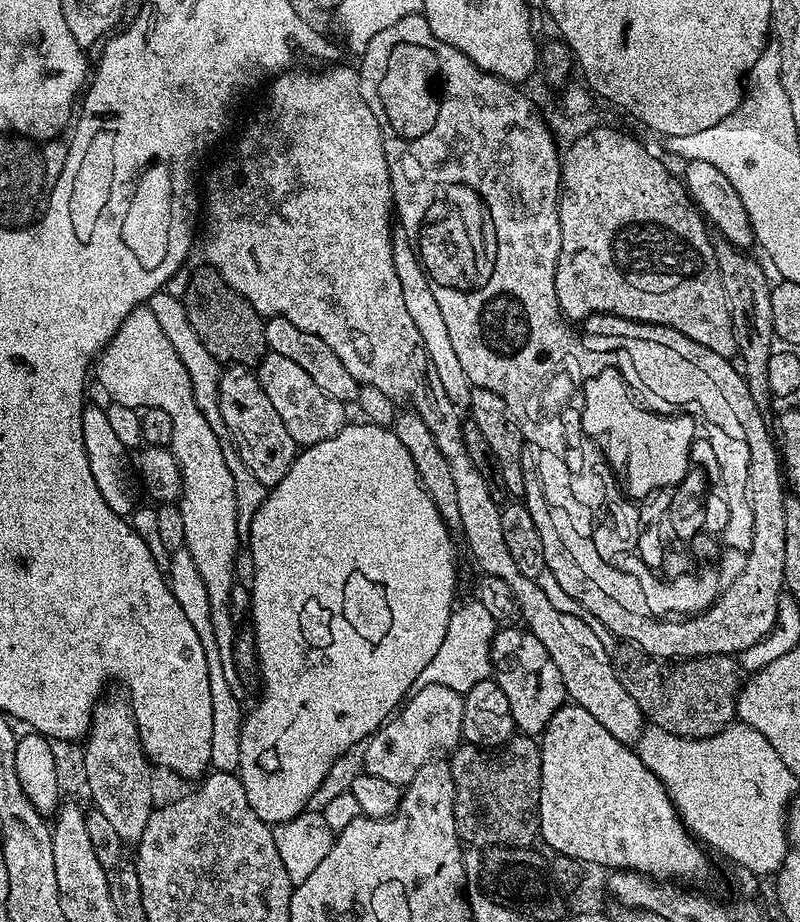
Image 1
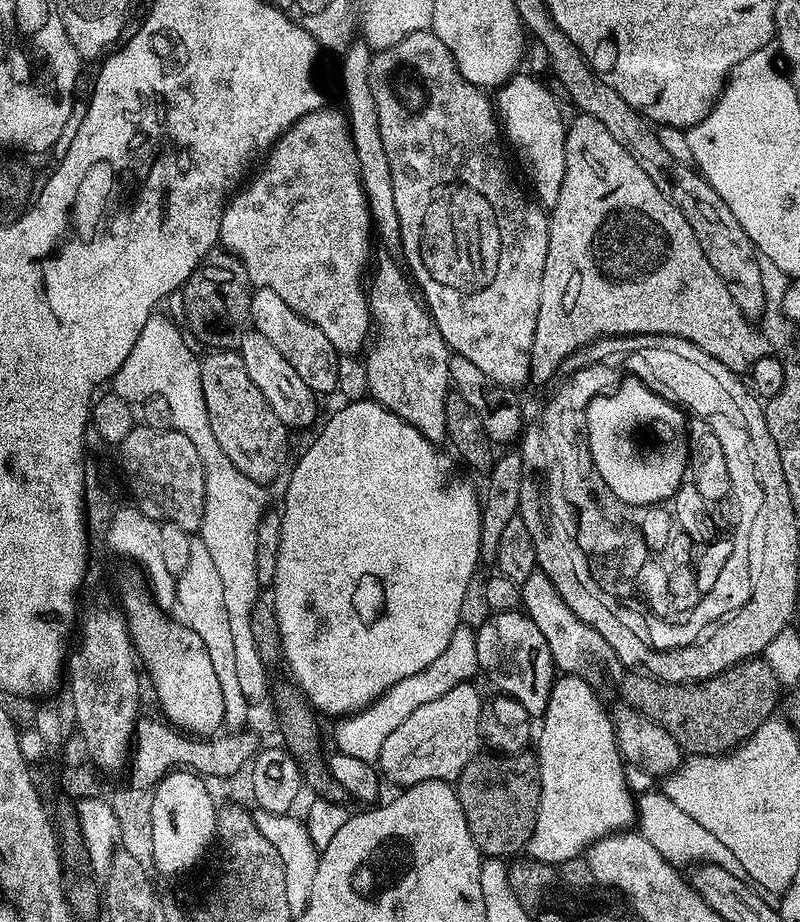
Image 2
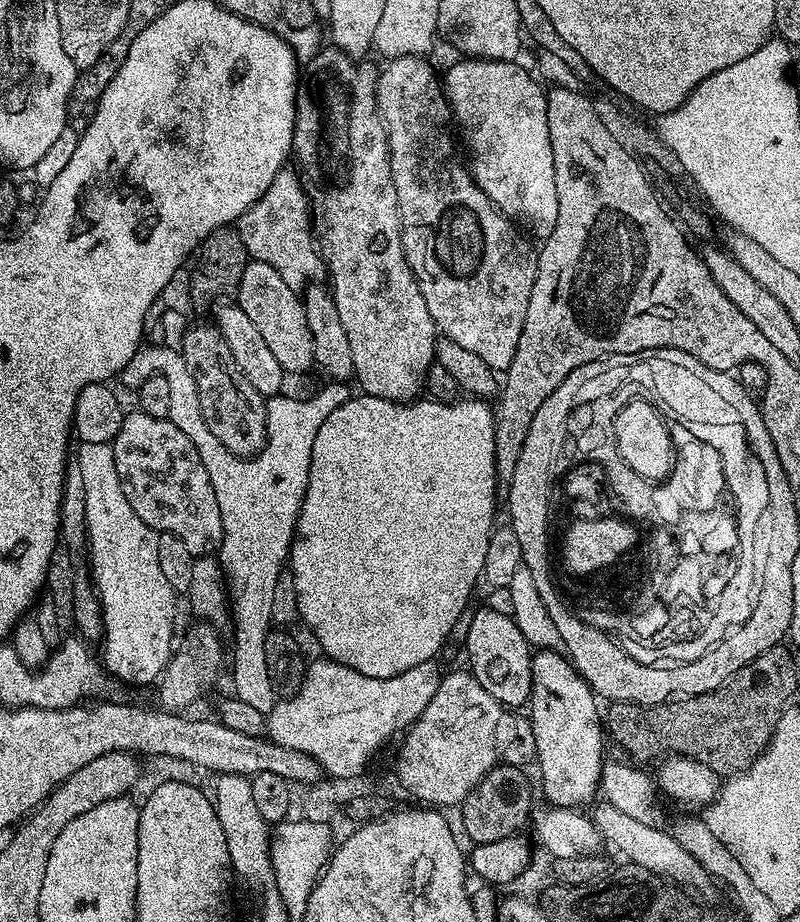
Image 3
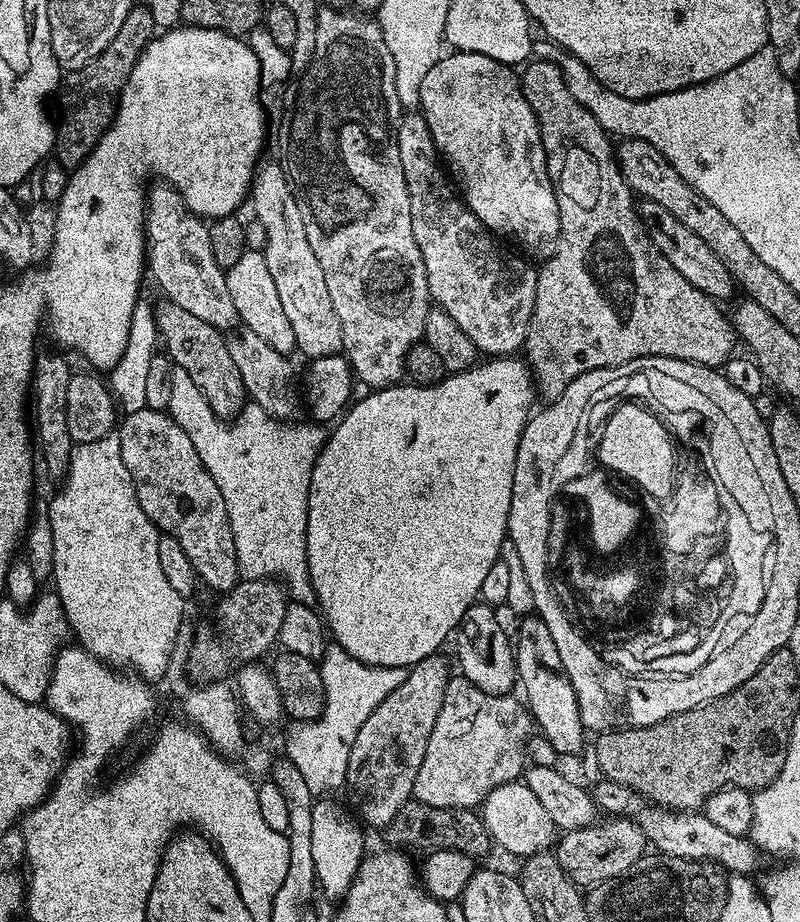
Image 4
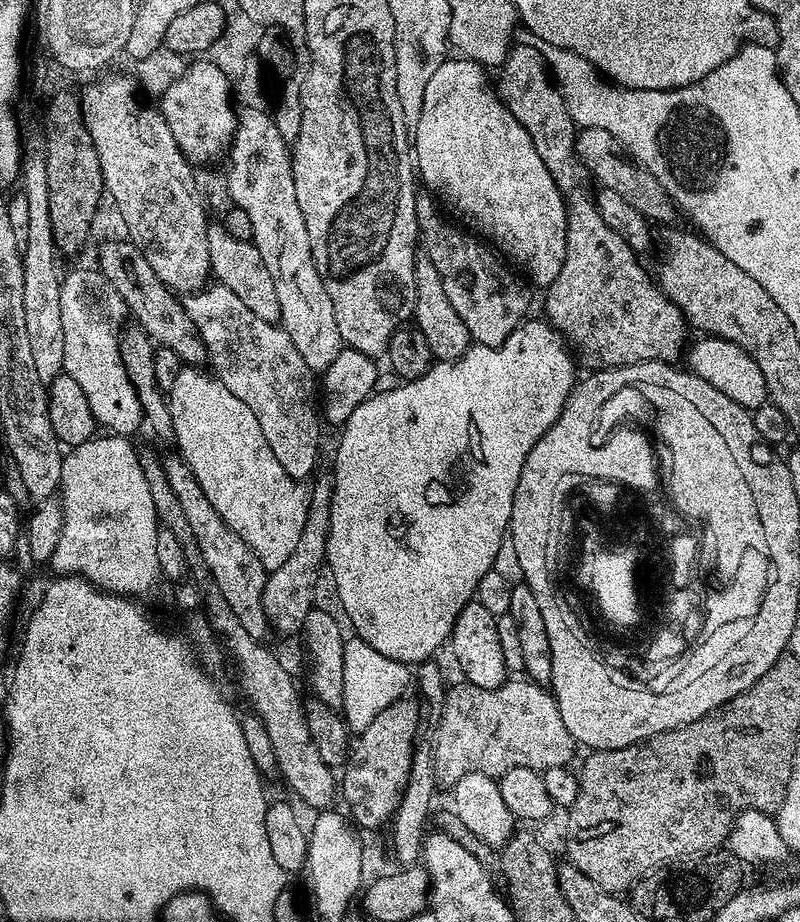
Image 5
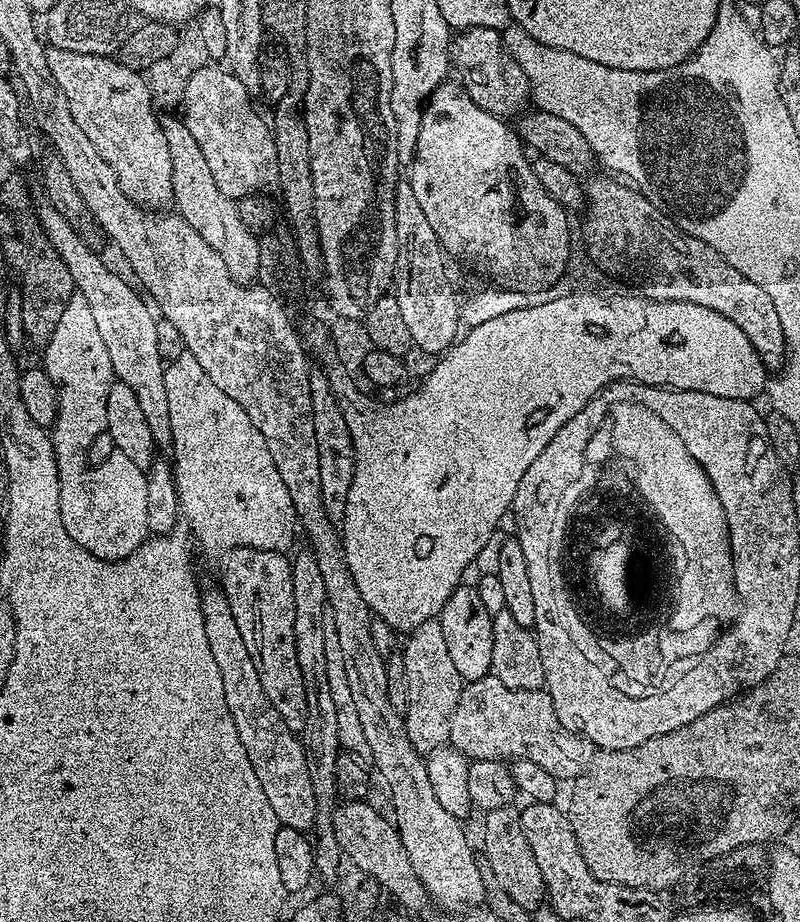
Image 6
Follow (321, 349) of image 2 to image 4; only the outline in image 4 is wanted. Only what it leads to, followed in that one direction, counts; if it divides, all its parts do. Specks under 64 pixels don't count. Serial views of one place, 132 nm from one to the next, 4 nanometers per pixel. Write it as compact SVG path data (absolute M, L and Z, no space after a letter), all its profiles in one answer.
M245 250L233 262L226 272L226 286L230 286L230 298L234 301L236 319L247 331L258 334L266 346L274 346L274 350L285 354L297 351L294 329L286 319L282 310L282 301L278 298L278 286L274 286L274 278L266 266L263 251Z

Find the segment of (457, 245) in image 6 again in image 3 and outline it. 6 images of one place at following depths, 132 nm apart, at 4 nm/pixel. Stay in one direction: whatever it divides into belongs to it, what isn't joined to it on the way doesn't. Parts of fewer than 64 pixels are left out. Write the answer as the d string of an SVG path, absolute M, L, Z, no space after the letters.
M460 58L448 73L443 73L444 97L448 99L455 123L458 128L460 124L468 139L468 148L472 151L472 179L476 181L482 194L486 194L492 205L525 233L543 238L550 235L554 226L558 226L554 150L550 146L550 126L546 126L548 98L541 81L531 71L528 73L518 65L519 63L510 60Z

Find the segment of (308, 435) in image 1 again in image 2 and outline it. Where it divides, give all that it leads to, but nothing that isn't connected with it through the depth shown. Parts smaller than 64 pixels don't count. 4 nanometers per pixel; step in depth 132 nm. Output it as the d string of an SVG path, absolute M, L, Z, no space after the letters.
M255 330L245 332L238 351L242 362L246 362L246 374L250 374L250 382L262 390L262 398L270 402L270 410L278 414L288 429L304 428L315 422L317 393L312 392L302 378L298 378L298 370L294 370L294 366L282 358L279 350L262 333Z

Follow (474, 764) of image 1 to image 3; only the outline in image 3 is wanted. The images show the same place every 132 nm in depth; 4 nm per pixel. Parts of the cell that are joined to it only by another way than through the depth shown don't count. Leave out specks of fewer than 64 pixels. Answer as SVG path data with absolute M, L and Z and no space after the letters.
M503 762L489 770L480 784L460 805L462 826L473 845L490 845L502 840L511 840L516 832L533 815L532 784L528 781L527 771Z

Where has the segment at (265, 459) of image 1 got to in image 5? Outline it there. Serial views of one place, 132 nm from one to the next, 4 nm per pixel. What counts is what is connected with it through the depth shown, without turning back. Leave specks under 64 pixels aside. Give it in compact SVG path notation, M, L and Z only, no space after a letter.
M108 240L100 248L100 272L112 283L120 300L132 311L138 328L147 333L149 339L161 348L174 350L178 358L188 366L204 366L209 363L208 351L194 326L190 322L190 314L186 314L184 305L177 293L168 288L150 270L150 262L140 253L131 240Z

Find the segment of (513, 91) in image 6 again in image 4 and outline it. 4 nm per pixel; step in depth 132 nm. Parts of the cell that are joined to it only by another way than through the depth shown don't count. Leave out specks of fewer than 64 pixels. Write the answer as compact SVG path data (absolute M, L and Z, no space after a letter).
M539 58L533 59L523 65L519 77L522 94L526 98L526 102L530 102L530 110L534 110L534 118L540 127L542 146L548 159L548 177L552 179L552 187L556 190L556 201L560 211L560 237L556 243L555 252L541 263L544 265L539 265L536 273L534 310L528 323L528 337L524 340L522 349L539 399L541 396L544 402L557 400L562 394L562 390L566 390L569 382L578 378L578 374L586 374L586 370L614 368L620 365L628 366L632 360L641 360L647 356L678 358L686 362L701 363L702 366L717 369L727 365L728 361L733 359L735 352L732 351L735 350L736 344L738 345L736 329L732 326L729 313L727 311L723 312L720 309L723 307L711 296L702 294L702 290L690 286L690 282L686 282L686 278L682 278L682 274L678 274L678 270L674 270L674 266L670 266L670 262L666 262L664 255L652 245L652 239L648 237L644 222L640 220L637 212L637 197L634 195L631 186L624 180L624 175L620 173L620 165L616 163L614 144L609 133L605 132L598 122L598 118L594 118L594 114L590 114L590 110L586 110L586 106L582 106L582 102L578 102L578 98L574 98L574 94L570 94L562 70L558 70L558 66L554 66L554 62Z

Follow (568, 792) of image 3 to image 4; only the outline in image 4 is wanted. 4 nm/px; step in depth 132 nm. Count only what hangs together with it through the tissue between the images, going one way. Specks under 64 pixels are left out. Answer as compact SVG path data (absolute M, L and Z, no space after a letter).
M529 614L519 624L520 629L516 636L514 632L516 675L519 687L528 691L526 707L532 713L535 727L553 744L558 753L579 753L585 747L586 729L580 720L580 707L574 694L574 686L570 686L570 678L562 666L562 658L558 658L558 646L554 646L554 638L540 616Z

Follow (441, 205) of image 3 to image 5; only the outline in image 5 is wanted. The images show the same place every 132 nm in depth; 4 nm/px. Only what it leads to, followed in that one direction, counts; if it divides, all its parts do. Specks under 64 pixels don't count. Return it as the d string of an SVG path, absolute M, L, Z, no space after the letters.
M428 194L416 197L416 221L423 251L428 260L434 262L434 270L438 270L438 278L442 278L442 286L446 289L446 298L450 298L454 310L458 310L458 318L466 322L466 330L470 330L473 341L497 348L529 315L528 307L532 304L528 297L529 285L523 279L520 281L487 243L481 242L471 231L455 228L436 209L435 203L437 201Z

